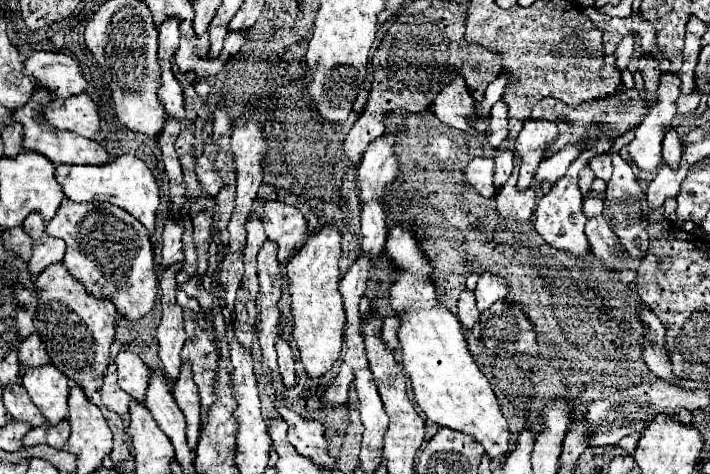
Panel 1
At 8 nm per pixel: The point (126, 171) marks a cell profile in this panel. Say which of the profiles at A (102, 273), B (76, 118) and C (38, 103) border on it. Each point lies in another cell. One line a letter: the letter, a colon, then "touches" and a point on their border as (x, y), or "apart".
A: touches (114, 205)
B: apart
C: touches (83, 164)

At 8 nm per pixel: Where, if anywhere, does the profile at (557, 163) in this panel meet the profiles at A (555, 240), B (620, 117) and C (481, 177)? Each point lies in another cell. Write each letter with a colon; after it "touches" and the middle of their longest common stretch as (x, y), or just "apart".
A: touches (567, 169)
B: touches (562, 148)
C: apart

